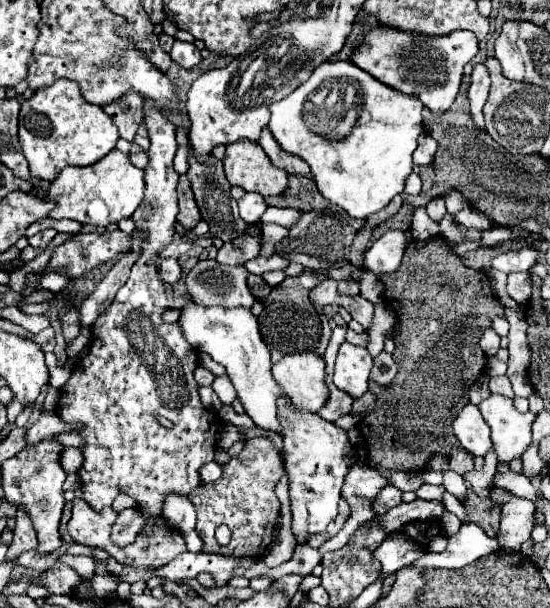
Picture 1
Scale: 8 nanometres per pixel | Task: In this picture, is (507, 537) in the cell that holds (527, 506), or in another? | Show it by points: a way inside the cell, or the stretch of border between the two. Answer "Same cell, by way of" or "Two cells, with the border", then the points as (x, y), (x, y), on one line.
Same cell, by way of (517, 523)

